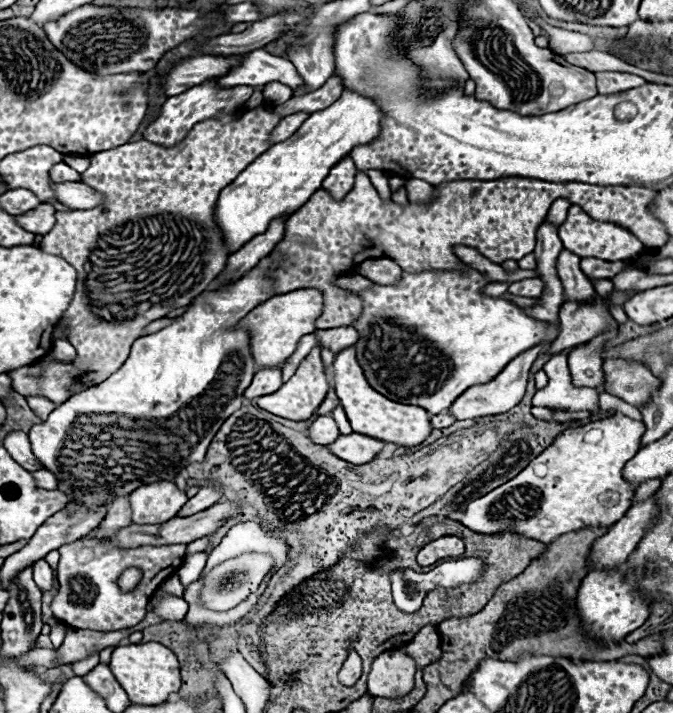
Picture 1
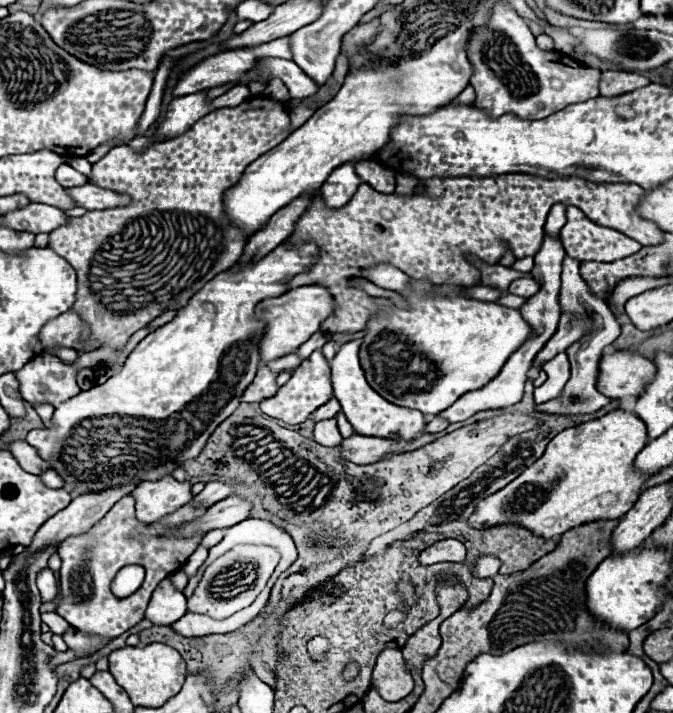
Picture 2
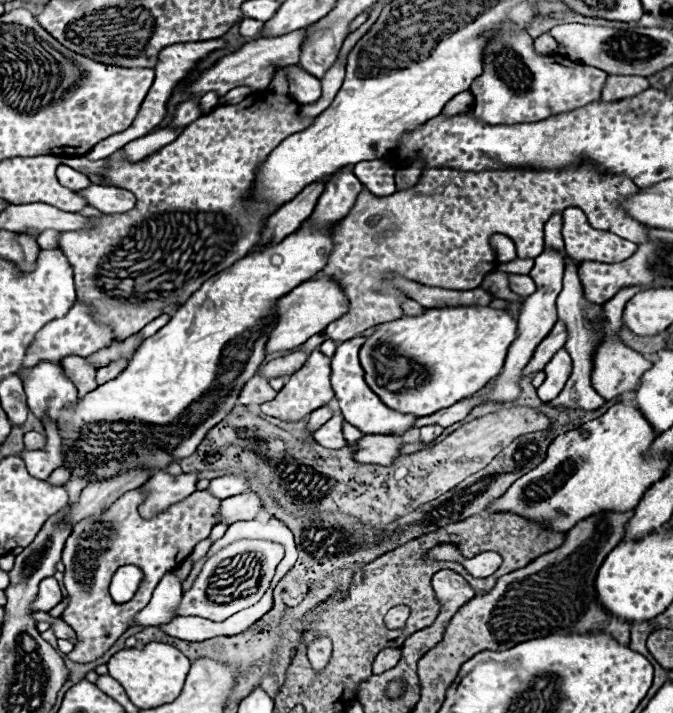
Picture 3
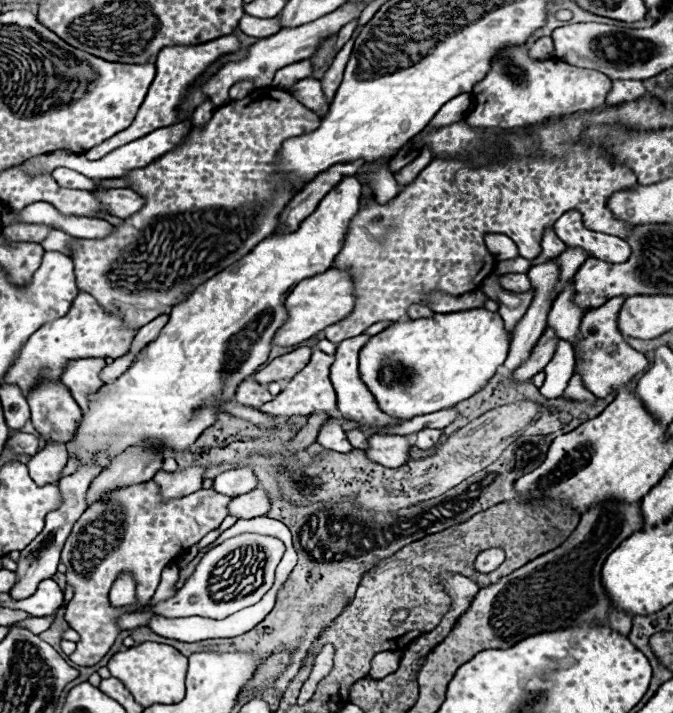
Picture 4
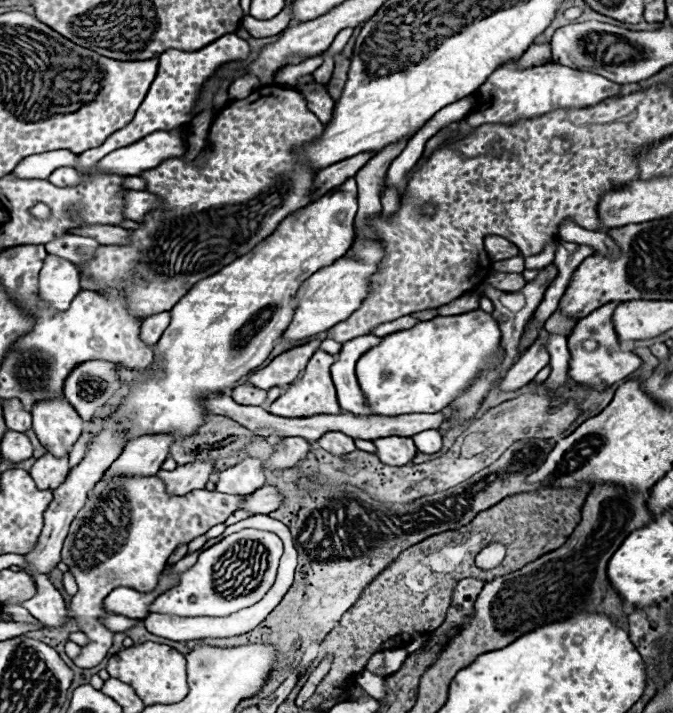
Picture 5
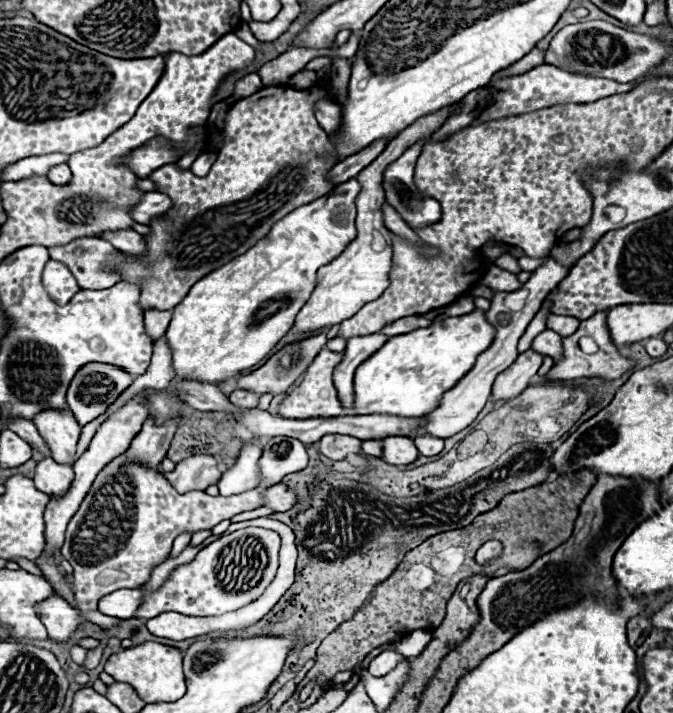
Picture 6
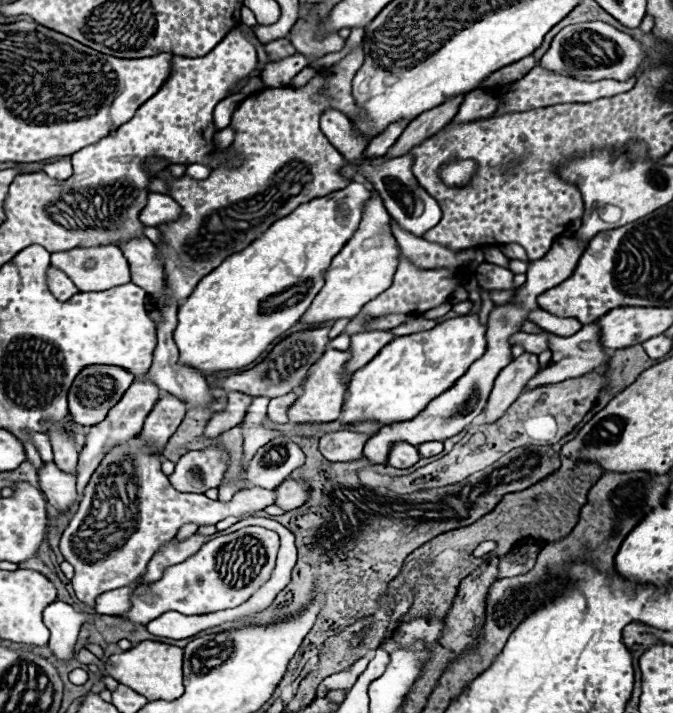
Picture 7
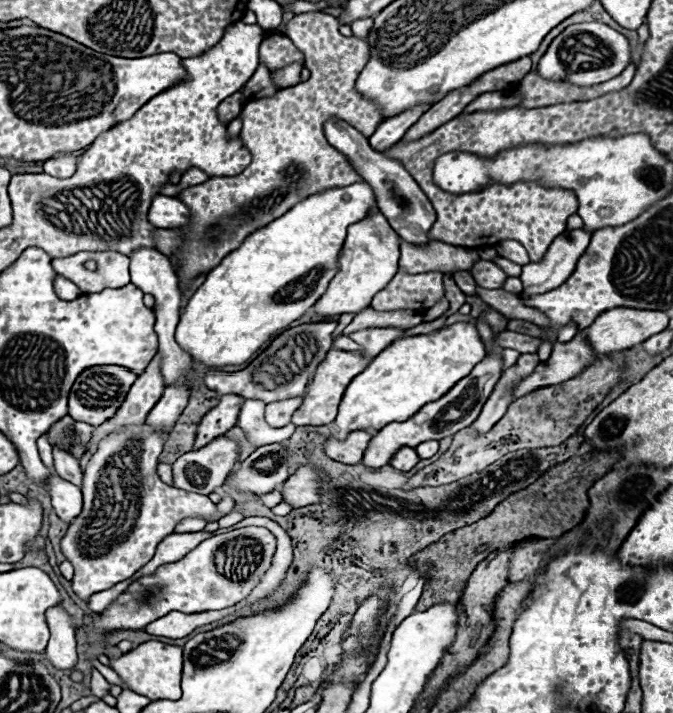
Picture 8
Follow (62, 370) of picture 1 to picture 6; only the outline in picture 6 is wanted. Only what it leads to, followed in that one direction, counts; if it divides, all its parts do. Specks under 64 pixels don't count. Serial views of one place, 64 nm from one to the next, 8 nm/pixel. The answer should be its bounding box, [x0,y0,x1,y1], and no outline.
[34,410,80,466]

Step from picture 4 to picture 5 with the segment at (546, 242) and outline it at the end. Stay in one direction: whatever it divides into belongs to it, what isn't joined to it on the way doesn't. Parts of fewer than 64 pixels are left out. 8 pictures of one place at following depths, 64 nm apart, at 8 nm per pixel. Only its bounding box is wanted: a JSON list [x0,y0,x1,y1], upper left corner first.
[524,240,558,270]

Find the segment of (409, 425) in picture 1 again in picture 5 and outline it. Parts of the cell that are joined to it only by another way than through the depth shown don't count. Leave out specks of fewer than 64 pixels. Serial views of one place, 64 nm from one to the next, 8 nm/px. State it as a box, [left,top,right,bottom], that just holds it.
[332,334,380,414]

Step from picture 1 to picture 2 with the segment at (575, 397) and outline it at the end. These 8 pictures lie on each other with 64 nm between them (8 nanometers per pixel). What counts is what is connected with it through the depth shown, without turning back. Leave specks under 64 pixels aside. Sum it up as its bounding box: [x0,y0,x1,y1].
[534,352,570,404]

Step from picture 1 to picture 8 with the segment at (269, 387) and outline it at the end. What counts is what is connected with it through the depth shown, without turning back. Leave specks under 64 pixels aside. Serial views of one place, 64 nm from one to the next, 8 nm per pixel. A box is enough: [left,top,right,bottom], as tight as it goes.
[194,394,244,448]

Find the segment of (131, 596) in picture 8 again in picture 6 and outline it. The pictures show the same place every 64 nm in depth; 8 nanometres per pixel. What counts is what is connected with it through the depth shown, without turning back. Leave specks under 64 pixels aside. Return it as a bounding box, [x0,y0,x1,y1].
[136,528,280,620]

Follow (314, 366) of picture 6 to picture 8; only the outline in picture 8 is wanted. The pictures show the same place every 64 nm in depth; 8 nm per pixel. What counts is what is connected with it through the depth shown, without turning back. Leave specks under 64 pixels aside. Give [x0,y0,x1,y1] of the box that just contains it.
[292,350,372,426]

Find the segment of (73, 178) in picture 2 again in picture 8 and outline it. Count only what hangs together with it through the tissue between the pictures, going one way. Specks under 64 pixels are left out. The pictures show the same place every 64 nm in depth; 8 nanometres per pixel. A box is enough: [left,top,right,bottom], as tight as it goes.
[44,154,78,178]

